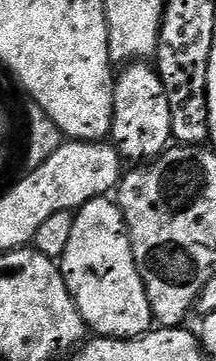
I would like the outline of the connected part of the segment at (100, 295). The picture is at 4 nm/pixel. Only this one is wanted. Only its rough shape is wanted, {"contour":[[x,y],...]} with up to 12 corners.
{"contour":[[112,198],[77,208],[61,275],[90,332],[154,326]]}

